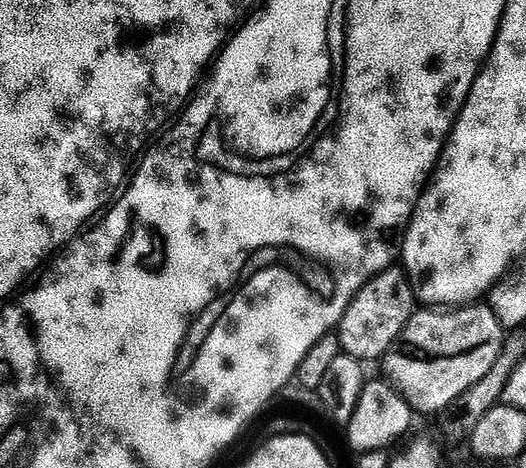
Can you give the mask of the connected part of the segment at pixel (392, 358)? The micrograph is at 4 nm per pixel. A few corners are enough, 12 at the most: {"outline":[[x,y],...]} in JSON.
{"outline":[[504,339],[461,356],[393,349],[383,378],[432,415],[451,408],[498,361]]}

